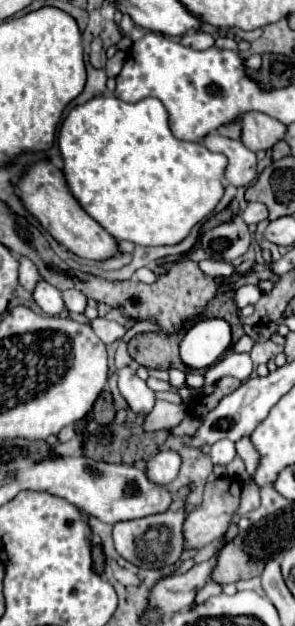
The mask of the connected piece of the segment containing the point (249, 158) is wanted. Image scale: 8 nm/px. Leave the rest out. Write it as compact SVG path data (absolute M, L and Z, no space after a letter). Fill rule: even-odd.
M209 134L203 144L211 152L221 152L227 156L229 166L225 170L225 178L233 186L249 186L251 180L257 176L257 158L255 152L251 152L243 142L223 138L219 134Z

